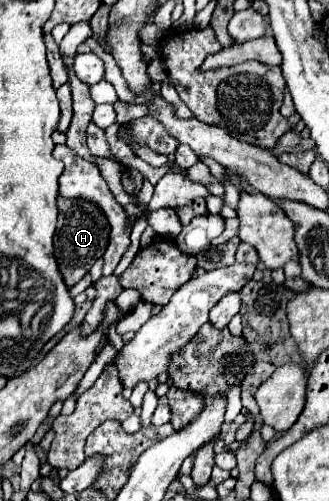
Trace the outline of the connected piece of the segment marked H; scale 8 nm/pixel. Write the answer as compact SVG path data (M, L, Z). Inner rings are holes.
M57 197L57 207L59 207L59 219L55 233L55 257L67 287L73 287L89 273L91 265L103 257L109 243L109 221L101 213L101 209L87 199Z

